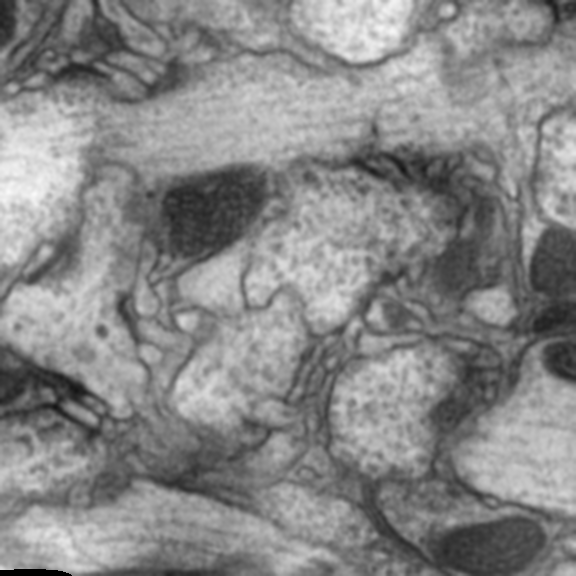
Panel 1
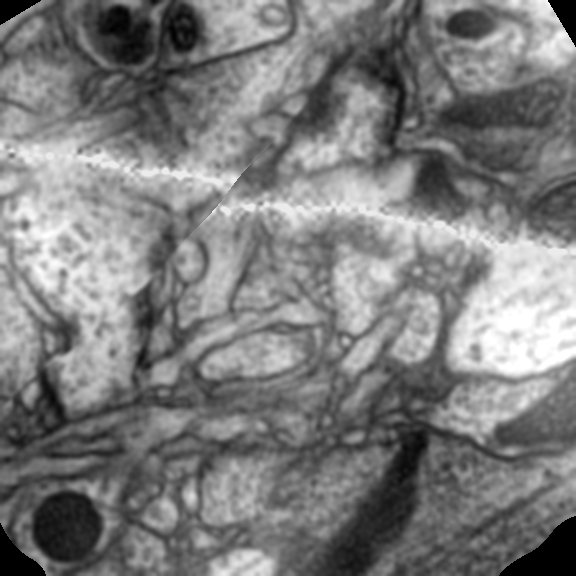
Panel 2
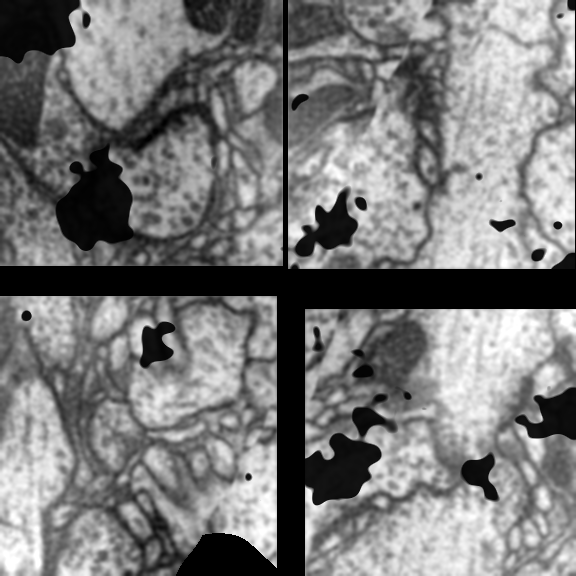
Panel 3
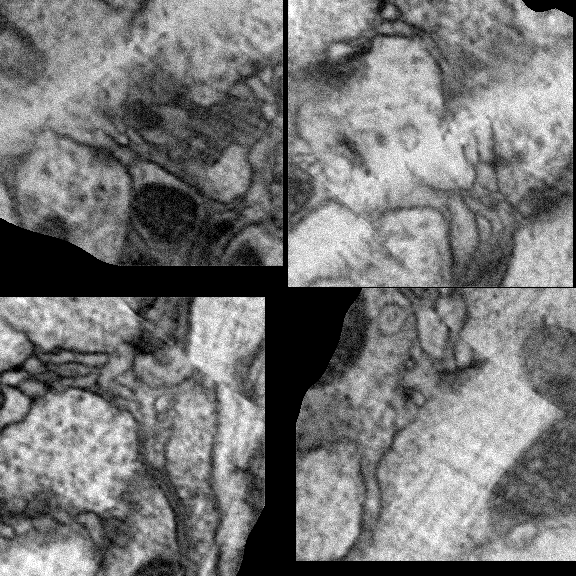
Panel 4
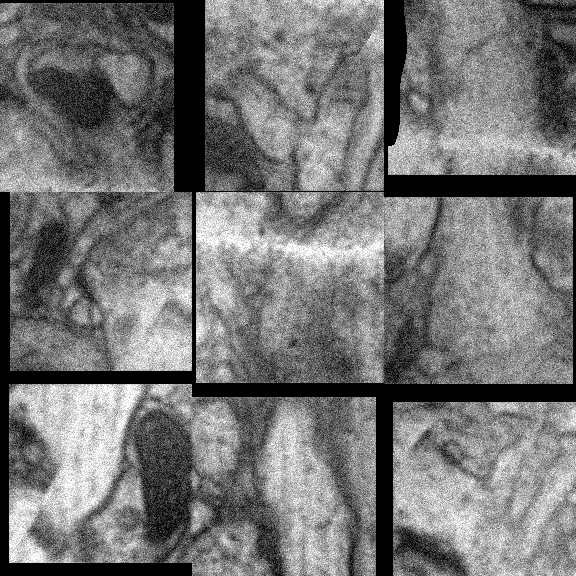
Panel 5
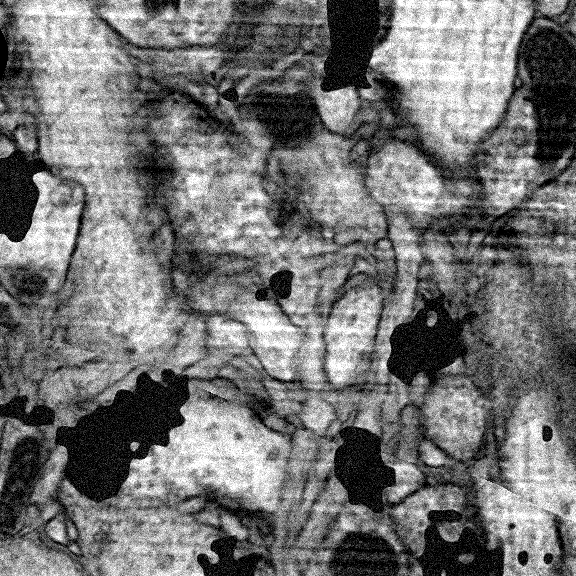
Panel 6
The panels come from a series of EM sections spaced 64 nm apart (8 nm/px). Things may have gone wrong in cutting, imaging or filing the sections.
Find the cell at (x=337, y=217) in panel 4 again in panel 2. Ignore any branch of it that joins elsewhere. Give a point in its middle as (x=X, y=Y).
(x=228, y=244)

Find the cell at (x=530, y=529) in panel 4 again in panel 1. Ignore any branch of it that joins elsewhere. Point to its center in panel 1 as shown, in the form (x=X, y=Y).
(x=275, y=205)

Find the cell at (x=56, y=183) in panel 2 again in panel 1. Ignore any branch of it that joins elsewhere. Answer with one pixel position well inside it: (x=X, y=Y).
(x=74, y=304)

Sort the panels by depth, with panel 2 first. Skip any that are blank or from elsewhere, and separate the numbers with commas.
2, 6, 5, 3, 1, 4

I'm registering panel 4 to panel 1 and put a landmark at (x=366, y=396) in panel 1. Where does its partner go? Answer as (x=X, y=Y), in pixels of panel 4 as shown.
(x=64, y=422)

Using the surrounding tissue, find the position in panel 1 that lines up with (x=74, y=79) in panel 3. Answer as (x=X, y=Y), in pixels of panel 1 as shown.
(x=489, y=490)

